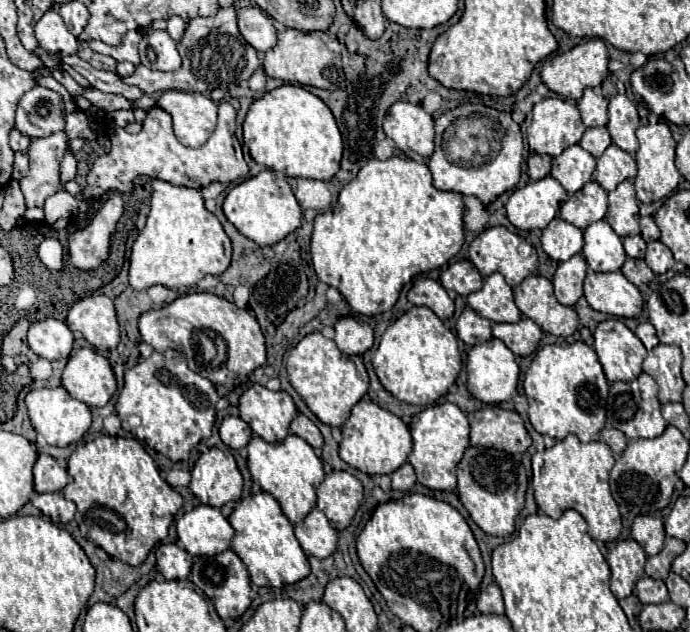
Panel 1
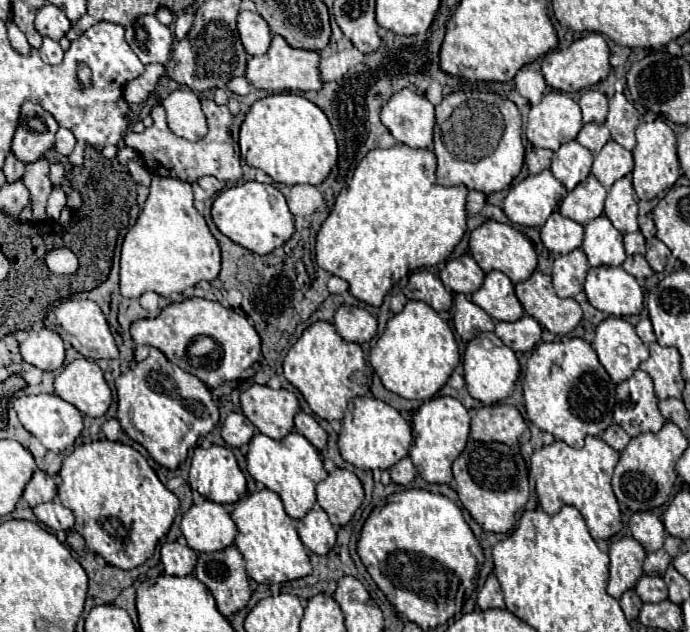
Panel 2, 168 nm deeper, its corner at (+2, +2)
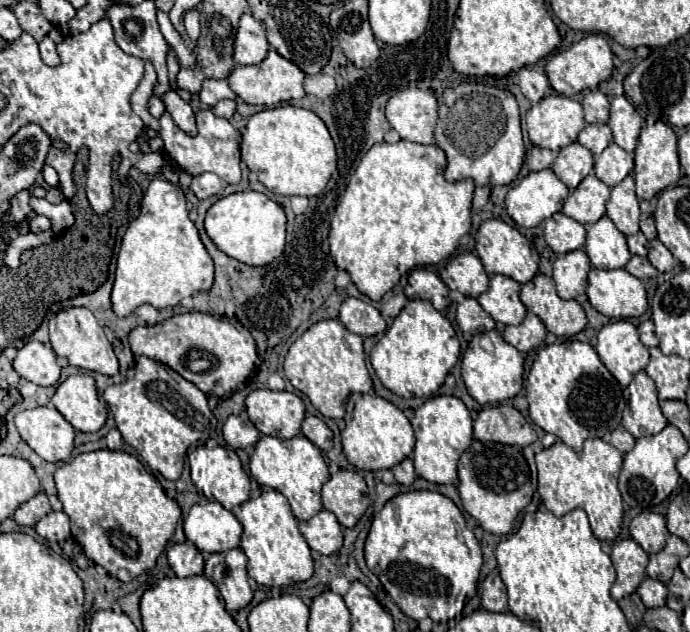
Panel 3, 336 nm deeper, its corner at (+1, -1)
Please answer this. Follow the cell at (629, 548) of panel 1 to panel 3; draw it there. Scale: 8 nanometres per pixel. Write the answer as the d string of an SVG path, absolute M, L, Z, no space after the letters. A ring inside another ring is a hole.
M624 539L612 545L610 559L618 573L618 579L612 585L612 599L620 601L622 597L634 593L646 577L648 553L634 539Z

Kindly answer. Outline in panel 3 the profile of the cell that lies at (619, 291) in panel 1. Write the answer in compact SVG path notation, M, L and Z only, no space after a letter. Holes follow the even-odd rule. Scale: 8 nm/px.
M590 269L586 293L592 307L610 319L642 317L648 309L644 285L626 269Z

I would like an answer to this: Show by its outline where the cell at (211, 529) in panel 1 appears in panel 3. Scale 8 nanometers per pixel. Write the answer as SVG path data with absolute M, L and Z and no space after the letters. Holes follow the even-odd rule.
M218 501L192 505L184 533L202 553L220 553L240 545L242 523Z

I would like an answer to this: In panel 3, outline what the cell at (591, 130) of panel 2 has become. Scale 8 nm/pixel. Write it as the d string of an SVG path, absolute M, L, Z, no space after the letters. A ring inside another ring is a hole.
M606 123L586 125L578 135L578 143L588 147L594 153L594 157L598 157L612 143L612 131Z

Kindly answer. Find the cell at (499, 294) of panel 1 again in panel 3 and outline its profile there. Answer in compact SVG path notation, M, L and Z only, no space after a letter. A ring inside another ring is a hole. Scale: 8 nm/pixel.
M504 275L490 277L490 287L478 297L478 303L502 325L520 325L526 317L526 307L520 301L520 283Z

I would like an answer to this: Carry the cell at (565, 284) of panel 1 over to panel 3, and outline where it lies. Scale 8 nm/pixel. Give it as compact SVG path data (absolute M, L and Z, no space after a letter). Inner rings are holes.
M584 249L560 255L554 261L554 281L562 299L576 299L588 287L590 261Z

